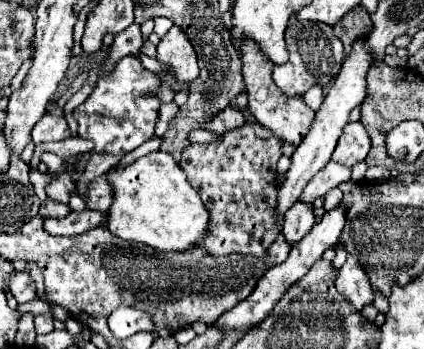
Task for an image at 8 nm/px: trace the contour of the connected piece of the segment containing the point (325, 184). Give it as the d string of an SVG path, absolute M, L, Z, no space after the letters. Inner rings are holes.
M329 161L329 163L307 183L307 187L303 189L299 201L311 205L317 197L323 197L323 195L325 195L327 191L331 191L333 187L349 181L349 177L351 177L351 169L349 169L349 167L343 167L343 165L339 165L339 163Z

